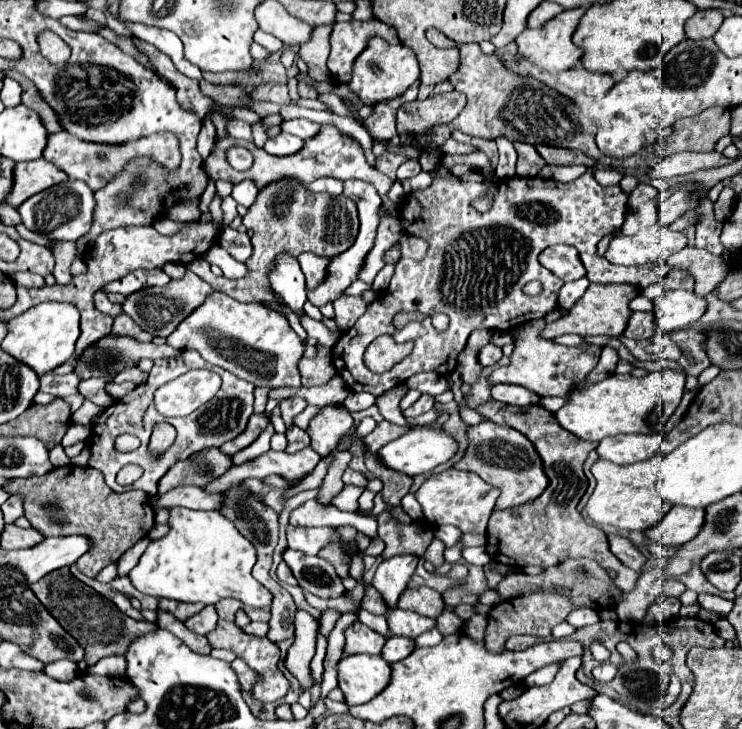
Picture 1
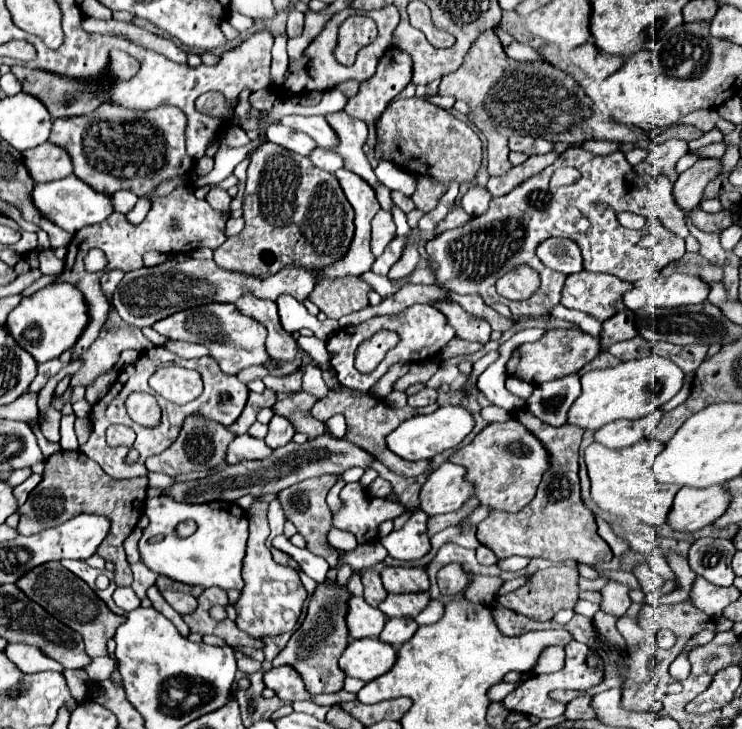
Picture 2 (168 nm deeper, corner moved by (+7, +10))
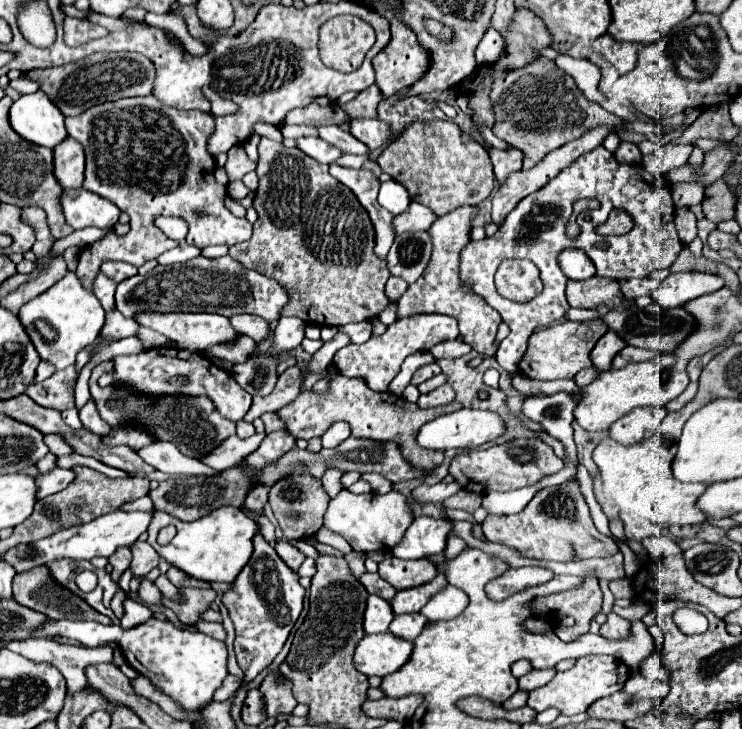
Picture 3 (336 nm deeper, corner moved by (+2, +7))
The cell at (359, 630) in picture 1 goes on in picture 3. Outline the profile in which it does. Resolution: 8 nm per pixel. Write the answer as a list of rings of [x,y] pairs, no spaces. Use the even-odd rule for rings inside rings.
[[[369,596],[367,598],[367,608],[365,608],[365,620],[363,620],[365,634],[387,632],[393,616],[395,614],[393,614],[389,602],[385,602],[379,596]]]

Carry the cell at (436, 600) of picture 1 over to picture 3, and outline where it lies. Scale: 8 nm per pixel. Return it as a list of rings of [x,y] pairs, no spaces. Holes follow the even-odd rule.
[[[385,558],[379,562],[379,574],[387,580],[395,590],[407,590],[413,586],[427,584],[437,576],[437,566],[427,560],[401,560],[401,558]]]

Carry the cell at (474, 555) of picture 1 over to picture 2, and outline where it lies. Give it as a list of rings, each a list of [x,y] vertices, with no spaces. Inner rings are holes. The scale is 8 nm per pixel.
[[[448,527],[440,533],[436,533],[432,537],[432,551],[438,551],[438,547],[446,541],[452,541],[452,543],[458,543],[462,547],[470,547],[470,549],[476,549],[478,547],[478,539],[474,535],[474,527]]]

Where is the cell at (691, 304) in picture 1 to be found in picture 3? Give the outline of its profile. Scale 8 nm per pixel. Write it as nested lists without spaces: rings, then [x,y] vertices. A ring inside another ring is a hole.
[[[679,272],[679,274],[669,274],[661,282],[661,286],[651,294],[651,298],[661,308],[677,308],[677,306],[687,304],[689,300],[717,292],[723,286],[725,286],[723,280],[715,274]]]

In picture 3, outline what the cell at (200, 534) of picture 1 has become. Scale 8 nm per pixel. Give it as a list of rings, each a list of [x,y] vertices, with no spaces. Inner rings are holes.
[[[221,506],[195,522],[173,520],[173,516],[169,516],[167,512],[157,510],[153,514],[153,524],[149,524],[149,540],[147,542],[171,566],[183,570],[185,574],[189,574],[197,580],[233,584],[233,580],[237,578],[237,574],[243,570],[243,566],[249,562],[249,558],[253,554],[251,538],[255,534],[255,530],[257,530],[255,522],[251,518],[247,518],[239,508],[233,508],[233,506]],[[169,524],[173,524],[177,528],[177,536],[167,546],[159,546],[157,532]]]

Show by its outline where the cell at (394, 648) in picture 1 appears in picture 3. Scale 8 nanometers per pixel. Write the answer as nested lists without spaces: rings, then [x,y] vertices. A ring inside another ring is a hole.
[[[403,614],[403,616],[395,616],[395,620],[389,626],[389,632],[393,636],[413,642],[425,624],[427,624],[427,620],[421,614]]]

